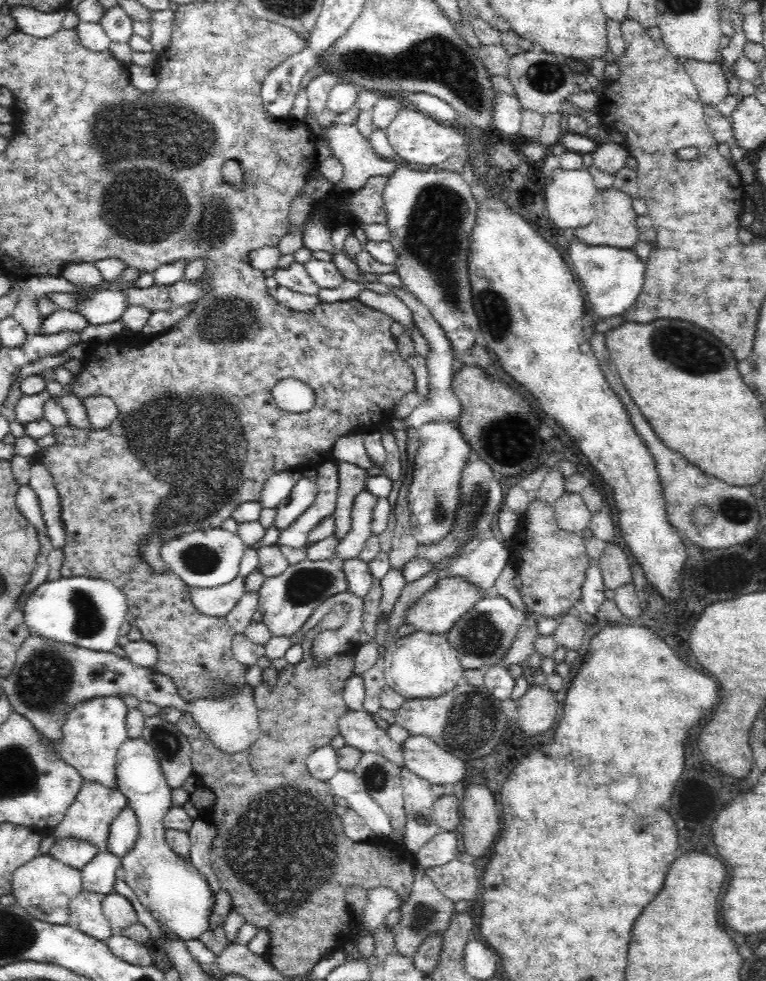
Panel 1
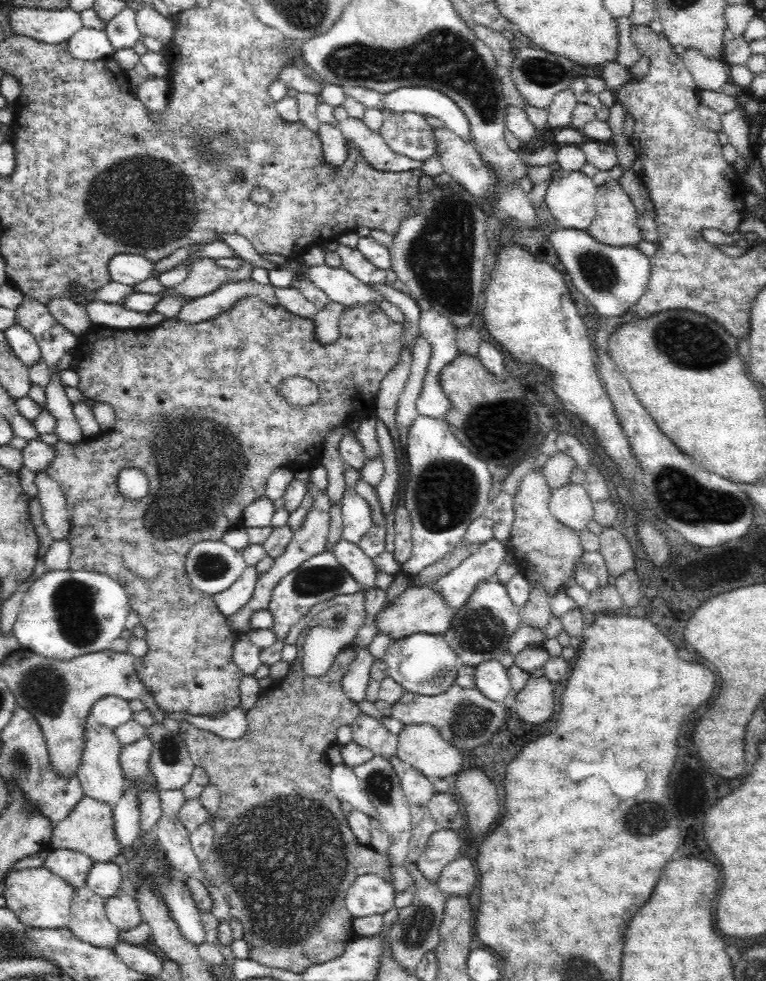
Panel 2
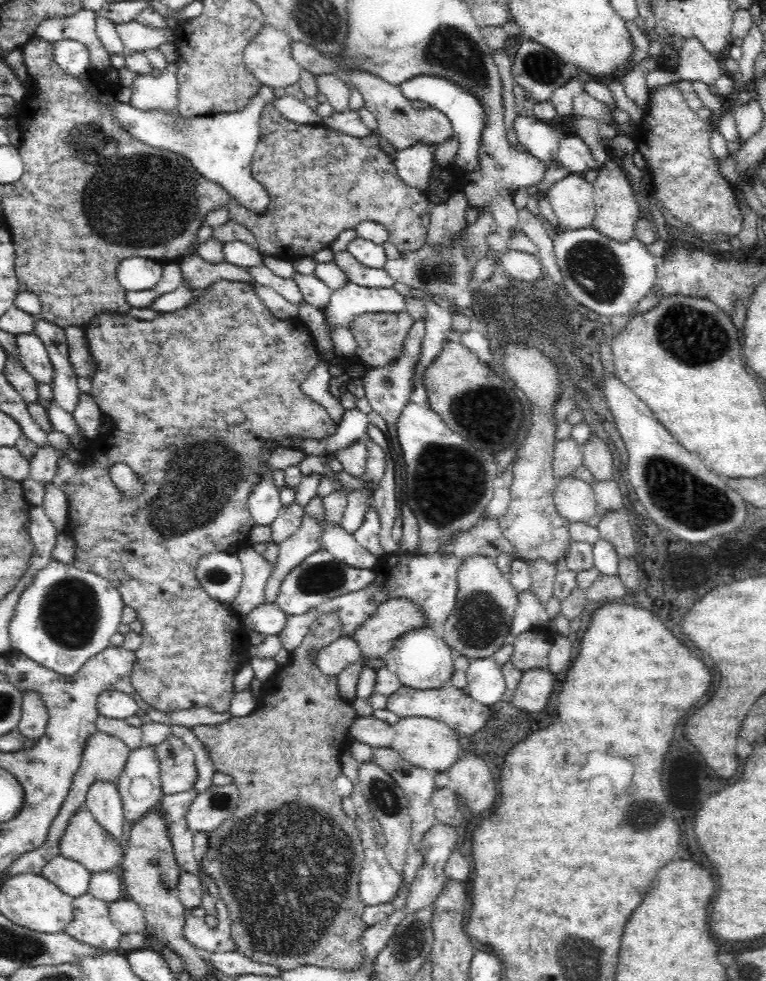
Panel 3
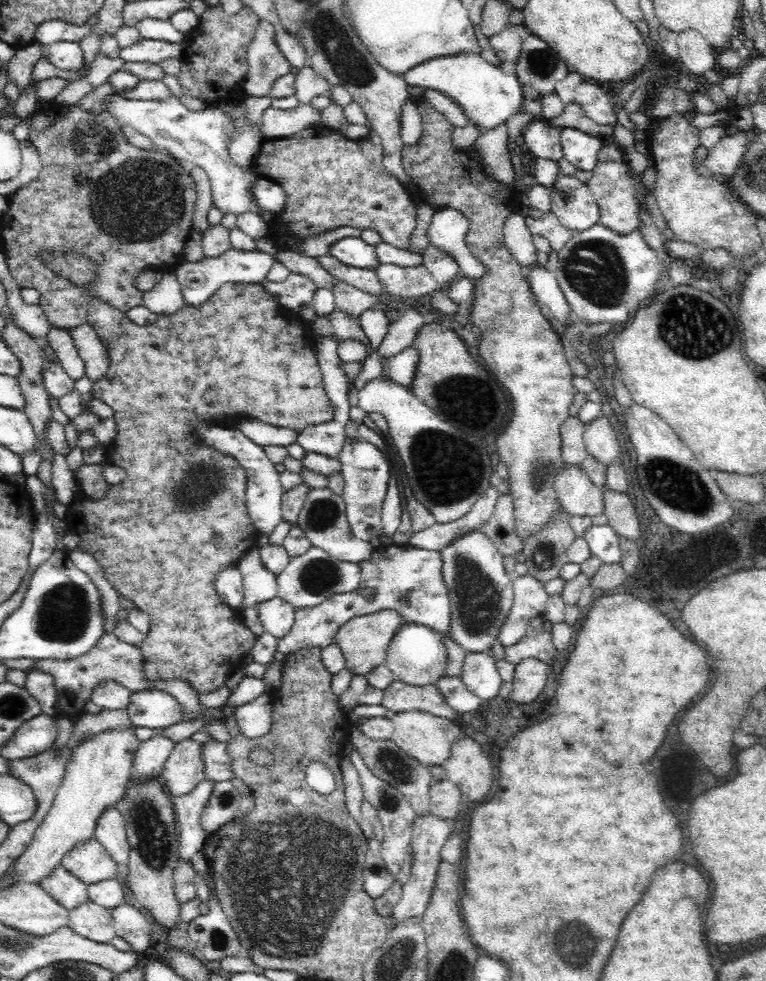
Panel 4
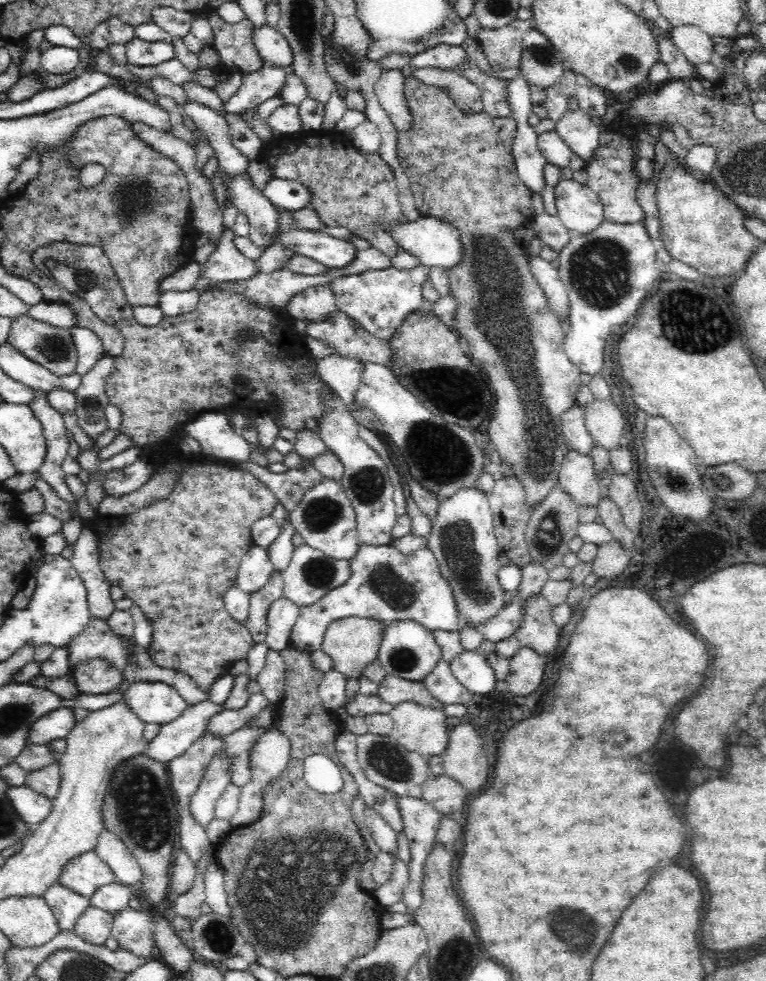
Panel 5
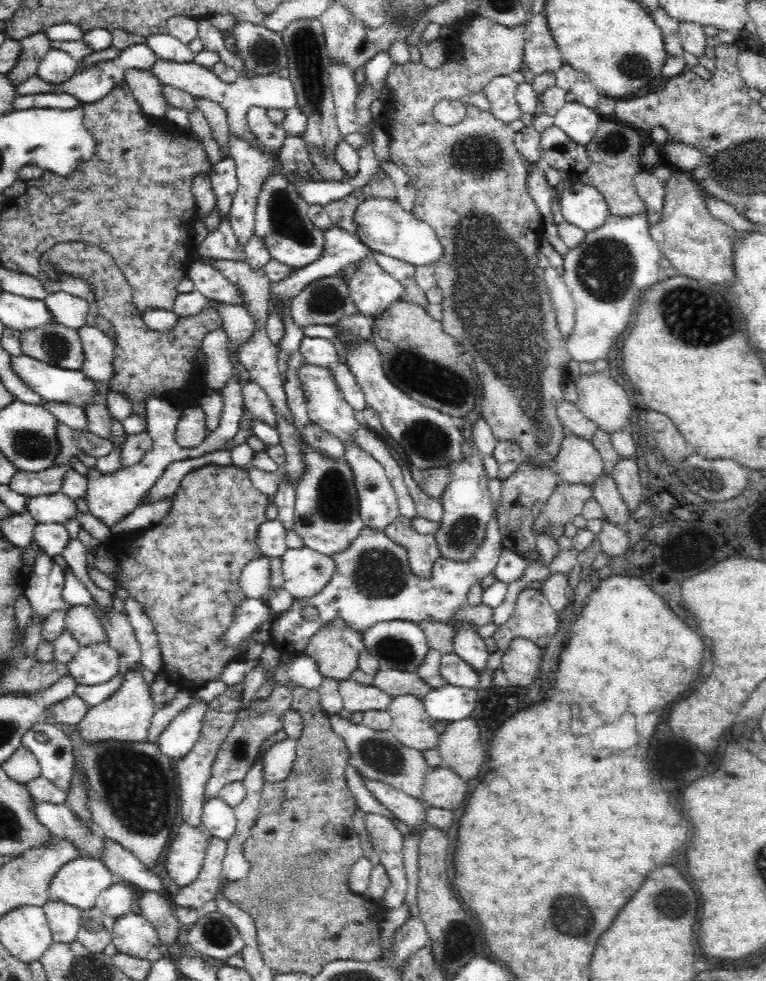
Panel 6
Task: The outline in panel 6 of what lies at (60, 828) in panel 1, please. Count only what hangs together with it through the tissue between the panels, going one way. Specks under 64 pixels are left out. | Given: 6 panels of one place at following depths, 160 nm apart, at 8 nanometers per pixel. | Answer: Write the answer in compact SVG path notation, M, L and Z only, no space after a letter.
M80 856L64 864L56 872L56 876L50 880L48 900L62 901L64 904L74 905L74 907L85 911L95 906L98 895L111 884L110 870L101 859Z

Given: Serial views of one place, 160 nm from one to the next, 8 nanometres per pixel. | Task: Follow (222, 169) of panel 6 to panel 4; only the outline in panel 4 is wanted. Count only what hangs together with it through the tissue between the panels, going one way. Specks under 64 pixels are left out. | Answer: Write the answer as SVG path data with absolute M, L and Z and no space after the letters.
M230 246L226 252L216 258L201 256L198 262L182 260L173 268L173 271L179 281L185 303L188 306L198 306L202 302L206 302L215 292L218 292L224 284L243 283L249 286L259 286L264 282L264 276L270 270L274 261L275 257L268 255L268 253L256 249L238 250Z

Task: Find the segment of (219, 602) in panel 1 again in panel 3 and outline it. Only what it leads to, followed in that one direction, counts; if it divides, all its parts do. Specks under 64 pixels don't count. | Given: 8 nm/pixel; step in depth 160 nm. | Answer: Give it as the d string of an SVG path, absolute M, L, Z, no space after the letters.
M251 546L242 547L236 554L244 568L243 583L228 607L234 614L245 617L265 601L265 586L275 564L257 554Z

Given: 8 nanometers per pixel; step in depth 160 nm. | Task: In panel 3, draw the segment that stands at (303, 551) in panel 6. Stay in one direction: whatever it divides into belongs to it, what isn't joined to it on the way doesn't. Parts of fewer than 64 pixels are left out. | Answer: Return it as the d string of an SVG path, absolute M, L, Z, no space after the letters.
M326 550L310 554L297 568L288 572L280 584L275 603L287 616L301 615L325 600L368 587L375 579L372 569L353 568L336 561Z

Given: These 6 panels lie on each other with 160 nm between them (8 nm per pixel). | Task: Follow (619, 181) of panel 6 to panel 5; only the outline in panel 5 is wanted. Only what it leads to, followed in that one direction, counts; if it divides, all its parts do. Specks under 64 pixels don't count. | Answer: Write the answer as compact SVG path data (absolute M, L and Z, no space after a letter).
M603 129L598 148L585 164L587 185L602 201L605 218L615 223L637 223L642 221L645 215L637 201L637 186L642 178L635 172L636 141L622 133Z

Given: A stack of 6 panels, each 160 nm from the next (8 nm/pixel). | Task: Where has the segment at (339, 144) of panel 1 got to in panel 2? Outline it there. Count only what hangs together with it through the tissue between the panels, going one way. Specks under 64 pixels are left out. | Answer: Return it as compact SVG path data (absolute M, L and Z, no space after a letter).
M347 116L338 122L338 127L346 141L356 145L366 162L376 170L382 172L405 172L421 168L418 161L414 161L403 155L396 155L392 151L379 132L374 132L367 127L367 124L360 118Z

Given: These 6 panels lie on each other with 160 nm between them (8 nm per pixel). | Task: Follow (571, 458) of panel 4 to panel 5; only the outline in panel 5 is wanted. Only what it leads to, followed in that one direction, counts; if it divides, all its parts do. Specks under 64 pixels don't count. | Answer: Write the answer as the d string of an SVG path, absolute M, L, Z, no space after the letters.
M574 404L562 413L561 423L568 445L578 452L589 454L595 442L585 425L584 409L584 406Z

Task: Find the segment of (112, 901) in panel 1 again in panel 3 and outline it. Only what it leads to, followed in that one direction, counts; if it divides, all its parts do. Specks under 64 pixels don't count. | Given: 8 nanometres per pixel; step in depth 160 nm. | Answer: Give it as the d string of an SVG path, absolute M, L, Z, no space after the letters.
M120 898L109 903L109 915L121 934L138 933L143 938L148 936L142 909L132 899Z

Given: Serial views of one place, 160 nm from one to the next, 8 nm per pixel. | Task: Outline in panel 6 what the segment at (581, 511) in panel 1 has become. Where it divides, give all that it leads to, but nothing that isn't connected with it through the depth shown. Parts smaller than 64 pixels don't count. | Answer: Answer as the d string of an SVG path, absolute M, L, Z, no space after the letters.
M567 433L552 462L562 481L592 486L603 470L601 454L590 440Z

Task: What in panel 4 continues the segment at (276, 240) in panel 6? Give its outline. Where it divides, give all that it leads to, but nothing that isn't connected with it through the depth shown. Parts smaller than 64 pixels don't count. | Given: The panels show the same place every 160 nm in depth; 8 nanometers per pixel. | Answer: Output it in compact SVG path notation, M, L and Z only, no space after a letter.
M344 237L328 246L326 252L346 266L373 270L378 267L374 246L366 244L361 237Z

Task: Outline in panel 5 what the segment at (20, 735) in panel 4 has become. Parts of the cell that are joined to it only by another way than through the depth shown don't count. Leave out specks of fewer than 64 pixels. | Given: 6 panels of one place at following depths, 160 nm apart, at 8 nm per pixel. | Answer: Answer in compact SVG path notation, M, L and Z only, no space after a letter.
M67 706L57 708L31 726L27 744L45 745L52 739L66 738L76 722L74 709Z

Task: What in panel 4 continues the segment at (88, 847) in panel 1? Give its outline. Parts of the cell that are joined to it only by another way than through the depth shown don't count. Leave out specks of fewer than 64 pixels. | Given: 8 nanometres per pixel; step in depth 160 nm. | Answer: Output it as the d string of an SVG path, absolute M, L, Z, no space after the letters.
M62 865L57 866L40 885L68 911L68 914L89 900L87 886Z

